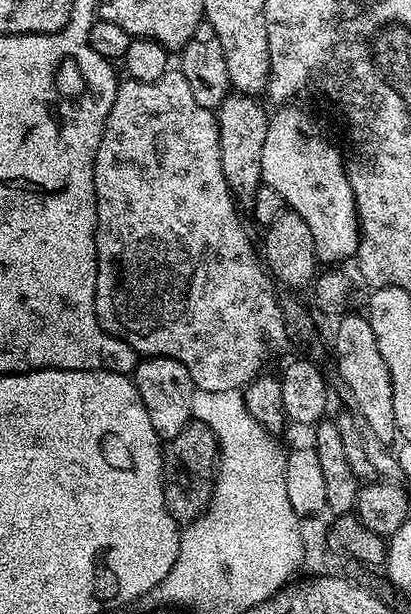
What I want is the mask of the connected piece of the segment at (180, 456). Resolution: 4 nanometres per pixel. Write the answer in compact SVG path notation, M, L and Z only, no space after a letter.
M191 420L180 436L169 439L162 451L164 504L179 524L198 518L206 510L214 491L218 469L218 441L208 424Z

